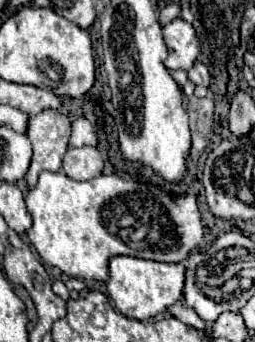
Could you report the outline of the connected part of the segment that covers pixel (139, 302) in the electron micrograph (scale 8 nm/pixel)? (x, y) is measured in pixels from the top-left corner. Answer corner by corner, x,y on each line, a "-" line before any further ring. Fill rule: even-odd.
115,256
109,262
109,282
107,294
113,300
115,308
127,318
149,320
163,314
169,306
183,300
183,282
185,282
185,264
163,264
155,260

